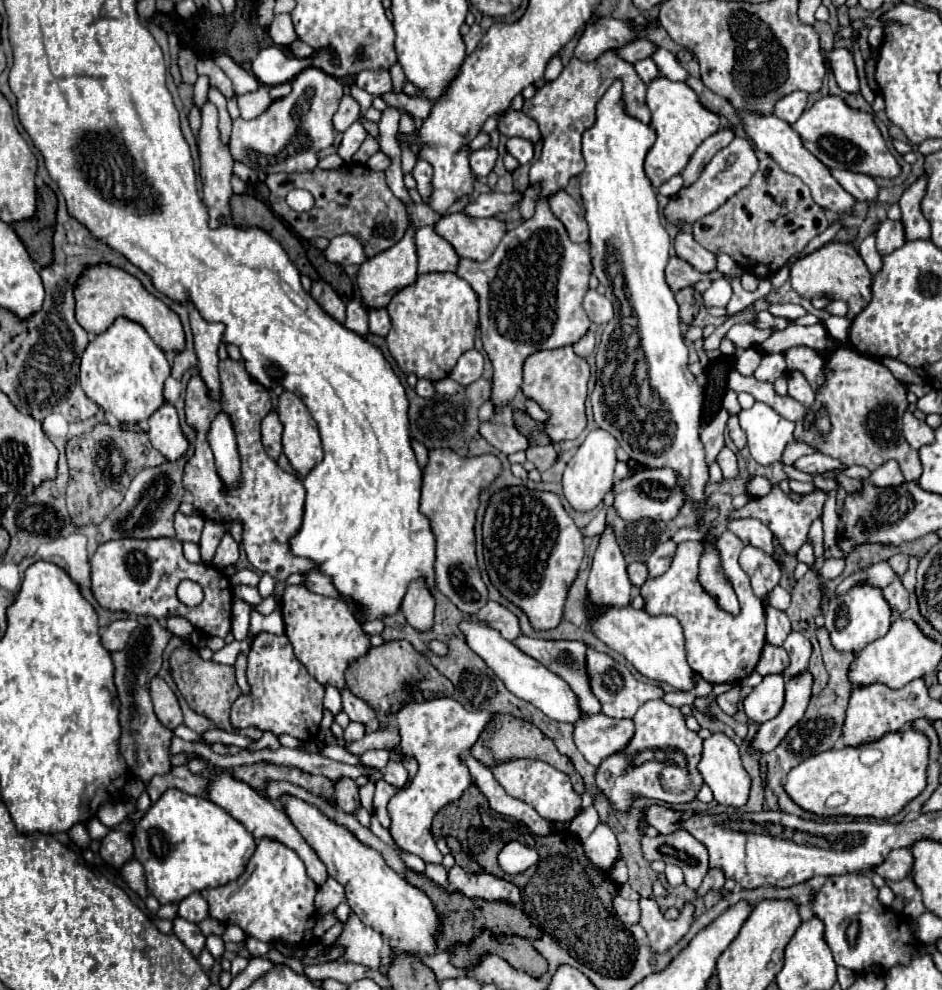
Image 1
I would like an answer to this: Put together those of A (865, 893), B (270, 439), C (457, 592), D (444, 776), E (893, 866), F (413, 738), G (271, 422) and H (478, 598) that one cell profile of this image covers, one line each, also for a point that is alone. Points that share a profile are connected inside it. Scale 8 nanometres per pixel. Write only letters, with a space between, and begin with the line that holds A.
A
B G
C H
D F
E

